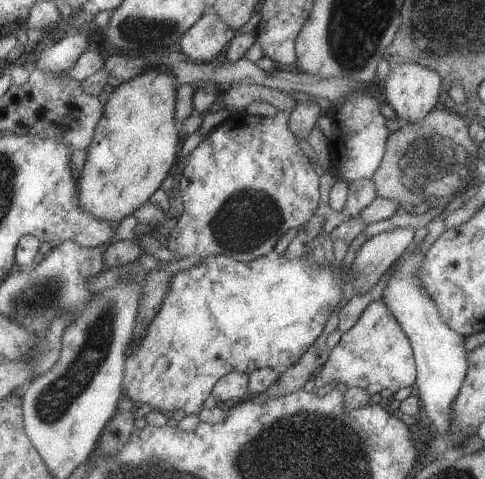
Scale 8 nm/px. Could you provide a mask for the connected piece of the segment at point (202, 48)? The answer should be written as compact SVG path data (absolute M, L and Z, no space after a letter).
M206 7L199 20L180 37L179 48L190 62L207 63L215 60L223 46L235 35L252 32L259 22L259 12L255 12L241 29L233 31L215 15L211 7Z

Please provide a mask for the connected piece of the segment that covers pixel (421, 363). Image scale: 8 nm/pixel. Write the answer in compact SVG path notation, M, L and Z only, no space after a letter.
M436 216L428 225L428 232L419 248L417 250L410 251L409 248L405 250L404 254L397 260L397 266L391 277L389 278L385 289L381 295L381 301L389 308L389 311L393 314L395 321L401 326L401 331L407 336L409 340L412 356L414 359L414 364L416 367L416 380L415 386L417 386L417 392L419 393L419 398L421 404L423 404L425 409L425 415L431 420L433 428L437 431L439 435L447 435L452 432L452 405L461 389L463 380L466 379L466 373L468 370L468 363L466 360L466 352L463 348L464 338L459 334L456 334L453 330L450 330L439 317L436 307L433 302L426 296L426 293L420 288L418 284L418 275L416 270L422 262L426 248L430 246L431 243L437 239L437 236L444 229L444 220Z

